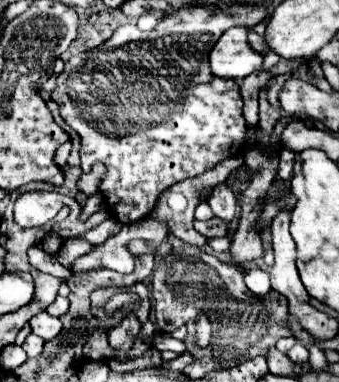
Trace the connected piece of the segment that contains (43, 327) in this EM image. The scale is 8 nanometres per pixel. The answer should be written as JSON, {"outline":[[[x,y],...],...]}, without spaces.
{"outline":[[[42,311],[30,319],[30,327],[32,327],[34,335],[42,337],[44,341],[52,341],[62,331],[62,321],[56,317],[50,317],[46,311]]]}

